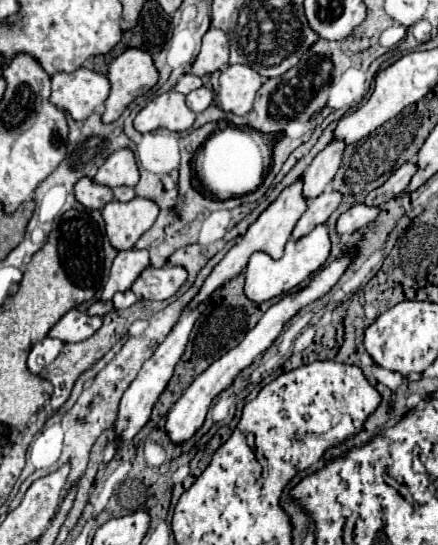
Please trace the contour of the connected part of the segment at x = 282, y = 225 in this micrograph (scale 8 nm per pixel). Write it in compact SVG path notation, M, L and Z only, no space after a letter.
M298 178L294 184L290 184L288 188L284 188L278 198L258 216L258 220L248 228L248 232L244 236L240 236L236 240L236 244L230 248L230 252L218 262L218 266L212 270L212 274L206 278L202 290L196 294L196 298L188 304L188 308L196 308L200 302L204 302L206 298L210 298L210 294L214 290L218 290L220 286L224 286L228 280L232 280L236 274L242 272L242 268L246 268L248 264L248 258L254 254L254 252L266 252L270 254L272 258L280 258L284 254L284 246L296 226L296 222L300 220L300 216L304 214L306 210L306 198L302 194L302 178Z

